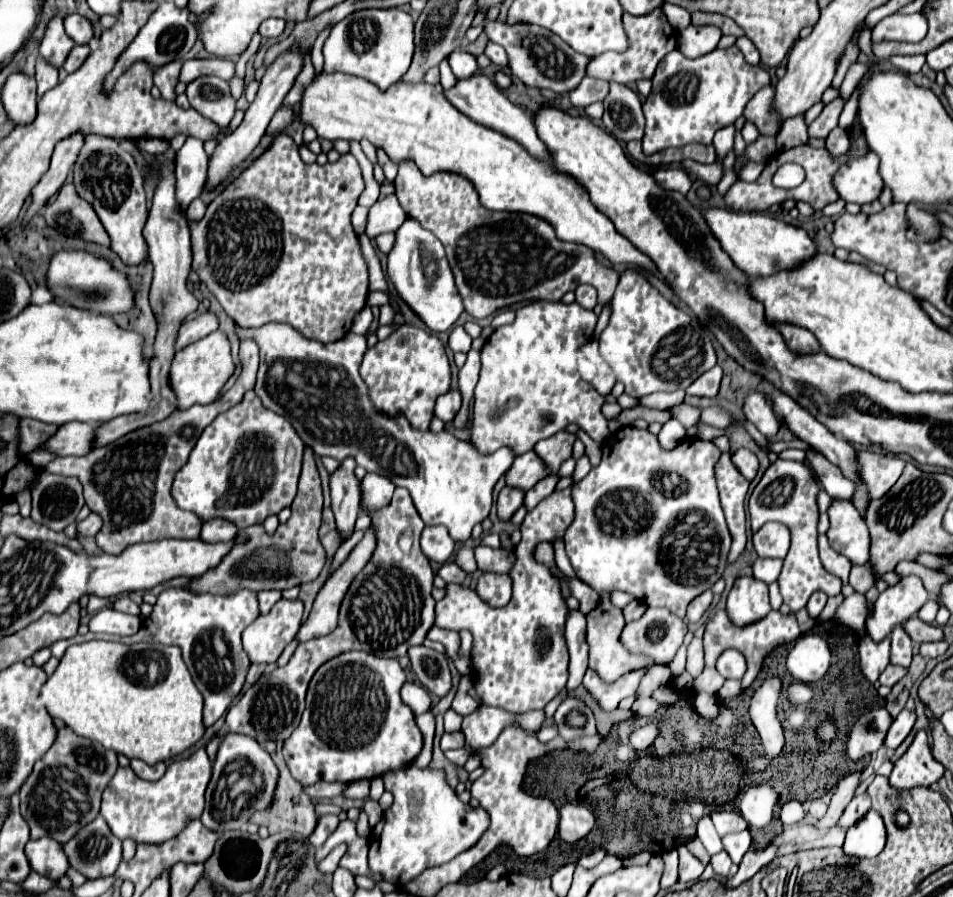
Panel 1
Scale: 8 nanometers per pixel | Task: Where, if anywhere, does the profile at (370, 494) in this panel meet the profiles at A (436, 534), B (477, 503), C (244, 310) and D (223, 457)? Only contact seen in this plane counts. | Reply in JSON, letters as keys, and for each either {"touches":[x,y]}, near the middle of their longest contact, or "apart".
{"A":"apart","B":{"touches":[384,477]},"C":"apart","D":"apart"}

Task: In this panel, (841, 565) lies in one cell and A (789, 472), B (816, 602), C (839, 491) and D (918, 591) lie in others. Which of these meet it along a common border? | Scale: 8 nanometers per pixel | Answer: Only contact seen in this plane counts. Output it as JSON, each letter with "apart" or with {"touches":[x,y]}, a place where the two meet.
{"A":{"touches":[823,565]},"B":"apart","C":"apart","D":"apart"}

